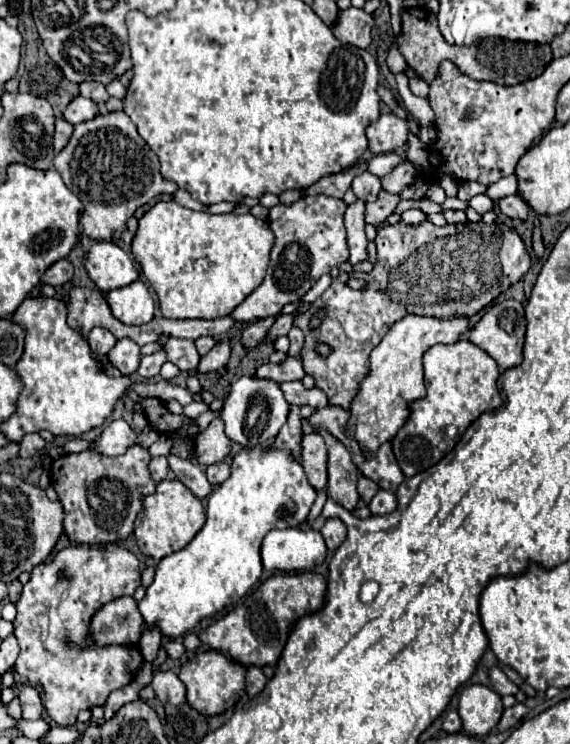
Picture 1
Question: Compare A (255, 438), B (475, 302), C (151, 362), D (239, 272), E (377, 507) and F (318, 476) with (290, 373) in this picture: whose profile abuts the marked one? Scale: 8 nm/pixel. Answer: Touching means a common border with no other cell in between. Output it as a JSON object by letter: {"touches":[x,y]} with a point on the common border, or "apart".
{"A":{"touches":[267,377]},"B":{"touches":[302,364]},"C":"apart","D":"apart","E":"apart","F":"apart"}

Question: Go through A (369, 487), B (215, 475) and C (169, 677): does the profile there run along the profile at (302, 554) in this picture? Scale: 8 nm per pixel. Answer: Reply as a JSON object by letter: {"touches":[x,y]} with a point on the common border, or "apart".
{"A":"apart","B":"apart","C":"apart"}

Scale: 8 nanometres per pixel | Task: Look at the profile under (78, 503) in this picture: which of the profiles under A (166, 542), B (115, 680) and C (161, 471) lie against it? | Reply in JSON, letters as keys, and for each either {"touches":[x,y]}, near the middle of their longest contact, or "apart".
{"A":{"touches":[141,507]},"B":{"touches":[97,544]},"C":{"touches":[149,472]}}

